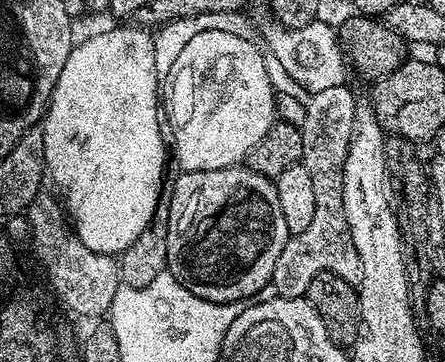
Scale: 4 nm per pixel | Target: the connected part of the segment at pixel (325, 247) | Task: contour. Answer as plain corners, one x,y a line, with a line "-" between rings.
342,85
335,89
323,89
322,91
314,91
310,97
310,101
303,107
305,120
300,120
301,136
303,137
303,157
301,162
307,169
307,173
311,173
311,182
315,189
315,217
311,221
310,227
303,229
303,233
292,236
285,243
283,253
279,253
279,261
275,261
275,273
273,274
272,290
282,299
299,299
308,292
311,281
315,281
315,277
319,277
319,273
335,273
335,277
343,277
343,281
354,285
361,282
361,266
359,265
359,253
355,253
355,241
351,241
351,229
347,225
347,217
343,213
343,165
347,161
347,149
351,145
351,137
353,136
353,126
357,123
358,100
353,100
353,95
348,91
348,86

